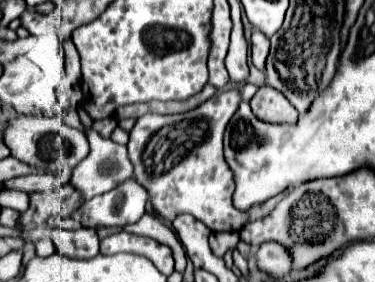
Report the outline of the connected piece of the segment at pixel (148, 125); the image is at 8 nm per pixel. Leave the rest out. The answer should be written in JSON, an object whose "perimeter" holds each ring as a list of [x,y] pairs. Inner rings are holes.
{"perimeter":[[[236,89],[218,91],[188,113],[142,115],[132,127],[128,157],[134,165],[134,177],[148,191],[154,213],[166,223],[172,223],[180,213],[188,213],[210,227],[210,231],[240,231],[248,221],[268,215],[268,211],[284,199],[282,195],[276,195],[268,199],[268,203],[252,207],[252,211],[236,211],[232,203],[234,179],[232,169],[224,163],[222,135],[240,101],[242,97]]]}

